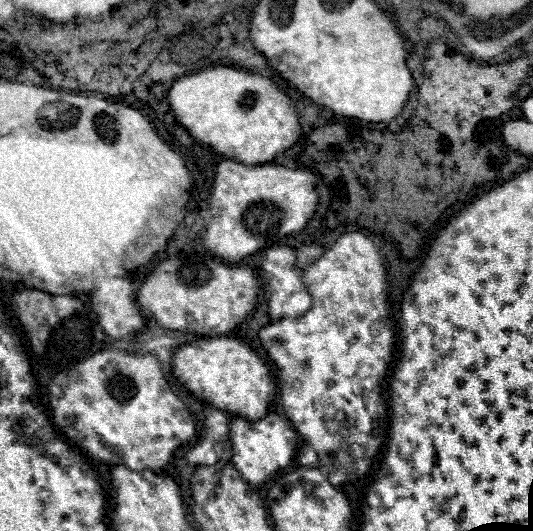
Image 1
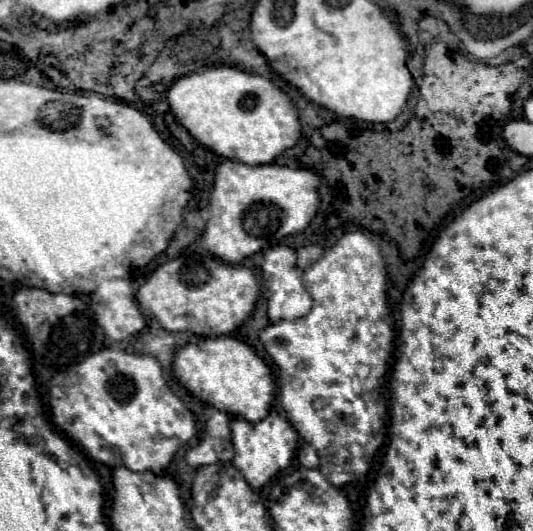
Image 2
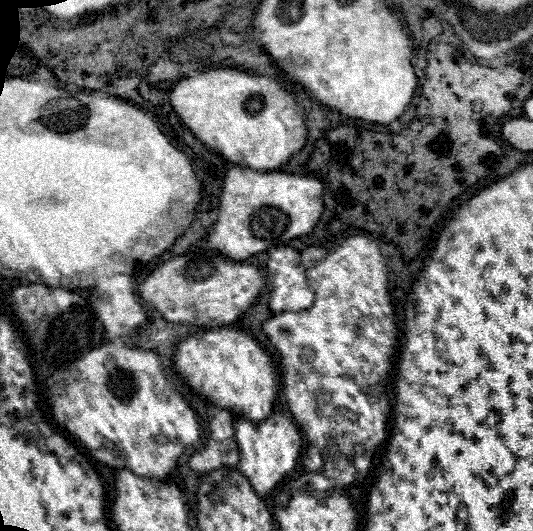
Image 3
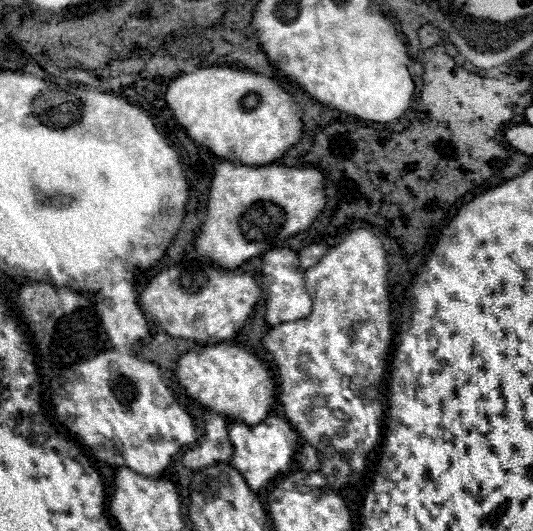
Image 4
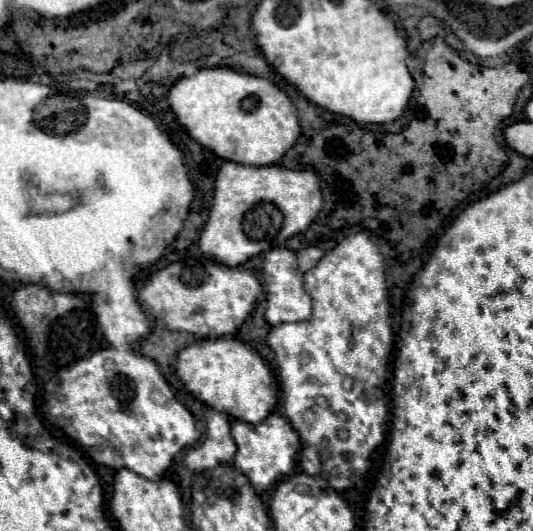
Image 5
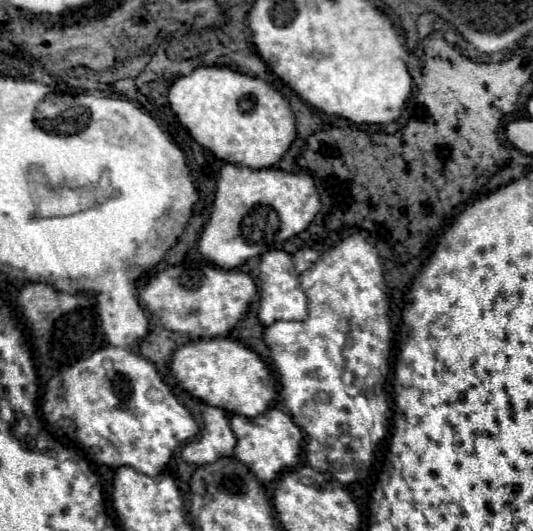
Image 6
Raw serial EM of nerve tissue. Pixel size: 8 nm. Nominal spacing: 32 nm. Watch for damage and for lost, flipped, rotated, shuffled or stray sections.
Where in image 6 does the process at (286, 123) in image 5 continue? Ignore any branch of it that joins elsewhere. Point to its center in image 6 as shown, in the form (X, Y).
(235, 117)

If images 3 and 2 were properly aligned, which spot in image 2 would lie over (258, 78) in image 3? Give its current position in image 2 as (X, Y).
(254, 78)

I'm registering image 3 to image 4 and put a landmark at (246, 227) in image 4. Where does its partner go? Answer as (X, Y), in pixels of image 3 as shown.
(255, 227)

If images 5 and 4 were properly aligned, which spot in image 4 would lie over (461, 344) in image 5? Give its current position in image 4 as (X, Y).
(459, 345)

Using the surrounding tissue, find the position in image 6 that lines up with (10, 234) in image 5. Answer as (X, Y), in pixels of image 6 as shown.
(20, 234)

